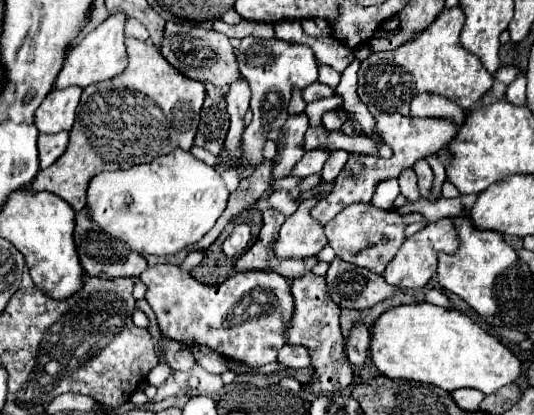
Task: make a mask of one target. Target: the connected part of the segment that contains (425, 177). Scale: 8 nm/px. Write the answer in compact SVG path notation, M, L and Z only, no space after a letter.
M425 159L417 161L417 163L413 165L413 171L417 173L417 179L419 179L419 193L421 193L421 197L427 199L429 193L431 193L431 189L433 189L433 171L431 171L431 167L427 165Z

